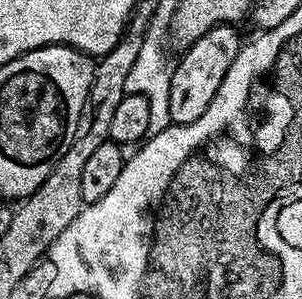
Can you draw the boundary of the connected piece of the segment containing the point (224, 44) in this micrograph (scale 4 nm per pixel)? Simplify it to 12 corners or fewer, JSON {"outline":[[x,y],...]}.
{"outline":[[233,25],[181,51],[168,84],[175,126],[208,112],[243,39]]}

